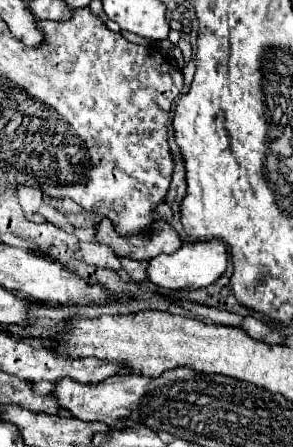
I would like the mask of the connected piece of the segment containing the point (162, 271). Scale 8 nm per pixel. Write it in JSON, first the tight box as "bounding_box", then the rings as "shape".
{"bounding_box":[147,241,227,291],"shape":[[[201,241],[201,243],[193,243],[193,245],[183,245],[181,249],[177,249],[171,255],[157,255],[155,259],[149,261],[147,267],[147,279],[157,285],[157,287],[165,287],[171,291],[193,291],[199,287],[207,287],[211,285],[217,277],[221,277],[227,269],[227,249],[223,241]]]}

